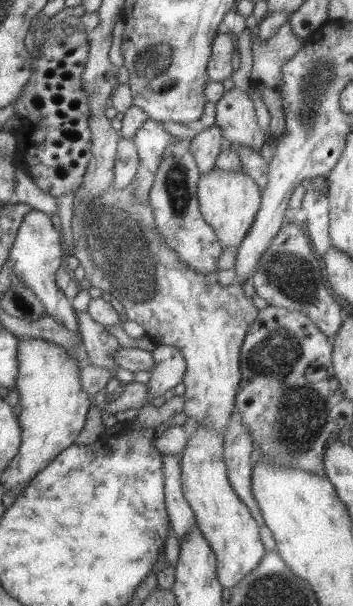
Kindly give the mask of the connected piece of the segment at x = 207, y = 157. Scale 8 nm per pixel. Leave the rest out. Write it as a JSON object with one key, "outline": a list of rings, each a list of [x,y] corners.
{"outline":[[[212,124],[190,139],[189,151],[194,155],[199,174],[214,168],[217,154],[223,143],[221,130]]]}

